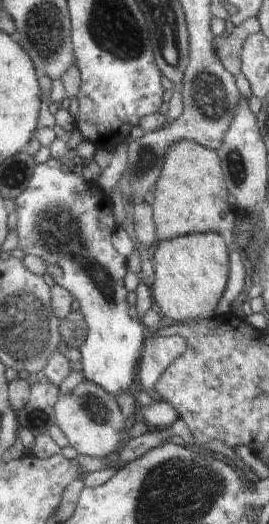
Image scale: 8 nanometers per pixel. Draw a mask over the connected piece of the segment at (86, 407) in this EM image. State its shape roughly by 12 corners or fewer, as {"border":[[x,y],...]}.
{"border":[[92,381],[60,394],[55,423],[78,455],[122,447],[124,416]]}

